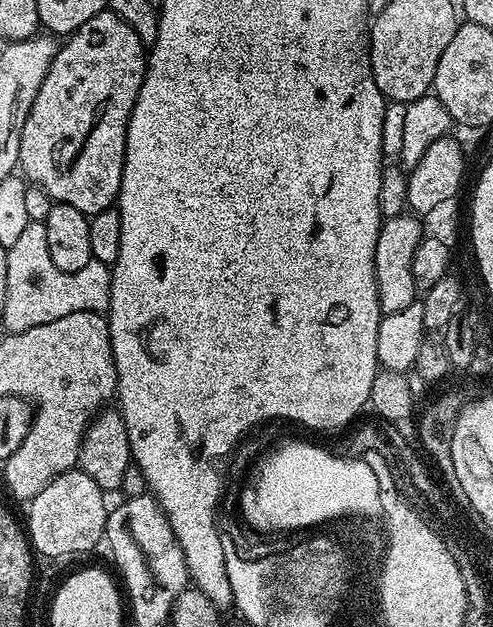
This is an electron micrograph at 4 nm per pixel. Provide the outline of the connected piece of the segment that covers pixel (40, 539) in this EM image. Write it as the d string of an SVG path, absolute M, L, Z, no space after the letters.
M72 469L61 473L37 497L29 500L31 507L25 518L25 530L30 538L32 548L51 559L62 555L83 555L95 546L102 544L107 530L107 513L105 492L84 471Z

